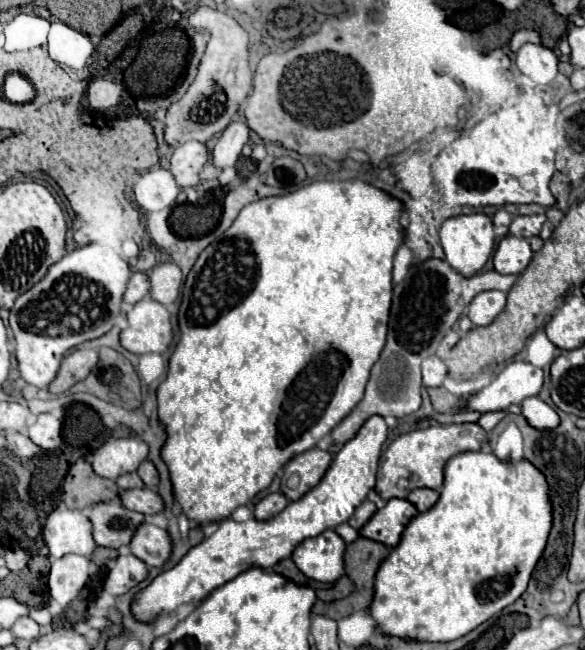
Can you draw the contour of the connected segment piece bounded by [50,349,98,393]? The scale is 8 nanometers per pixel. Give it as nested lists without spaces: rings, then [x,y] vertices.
[[[76,349],[64,357],[60,371],[50,387],[52,393],[68,391],[76,381],[82,381],[92,367],[98,363],[98,353],[94,349]]]

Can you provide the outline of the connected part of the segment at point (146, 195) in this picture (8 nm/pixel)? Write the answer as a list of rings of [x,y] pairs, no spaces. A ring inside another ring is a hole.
[[[162,167],[146,171],[144,175],[140,175],[140,179],[134,185],[136,203],[144,211],[160,211],[160,209],[172,205],[178,193],[180,193],[180,189],[178,189],[172,173]]]

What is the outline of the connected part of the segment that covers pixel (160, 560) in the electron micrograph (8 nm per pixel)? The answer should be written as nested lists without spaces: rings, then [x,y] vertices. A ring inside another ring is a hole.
[[[142,523],[130,541],[130,551],[150,567],[162,567],[172,551],[172,541],[166,529],[150,523]]]

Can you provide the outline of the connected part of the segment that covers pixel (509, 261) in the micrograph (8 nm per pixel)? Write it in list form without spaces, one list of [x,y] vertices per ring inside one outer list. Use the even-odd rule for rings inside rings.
[[[506,235],[496,251],[494,251],[494,269],[498,273],[522,273],[526,269],[526,265],[530,263],[532,259],[532,249],[530,249],[530,243],[528,239],[524,237],[514,237],[514,235]]]

